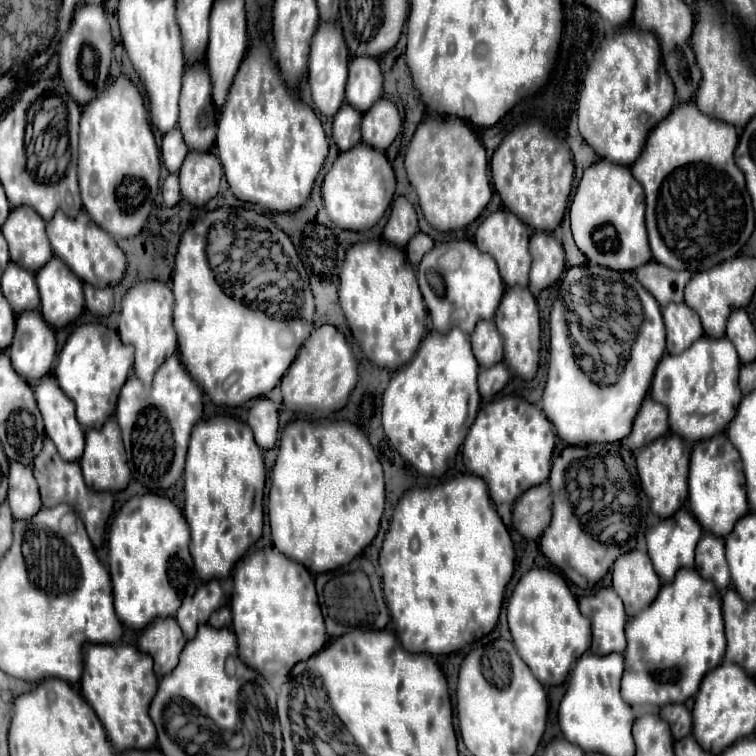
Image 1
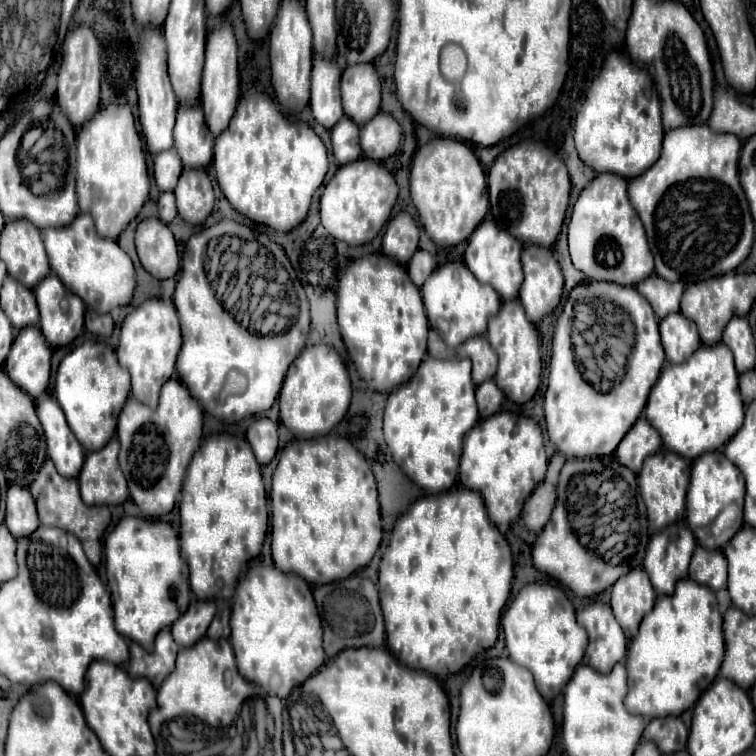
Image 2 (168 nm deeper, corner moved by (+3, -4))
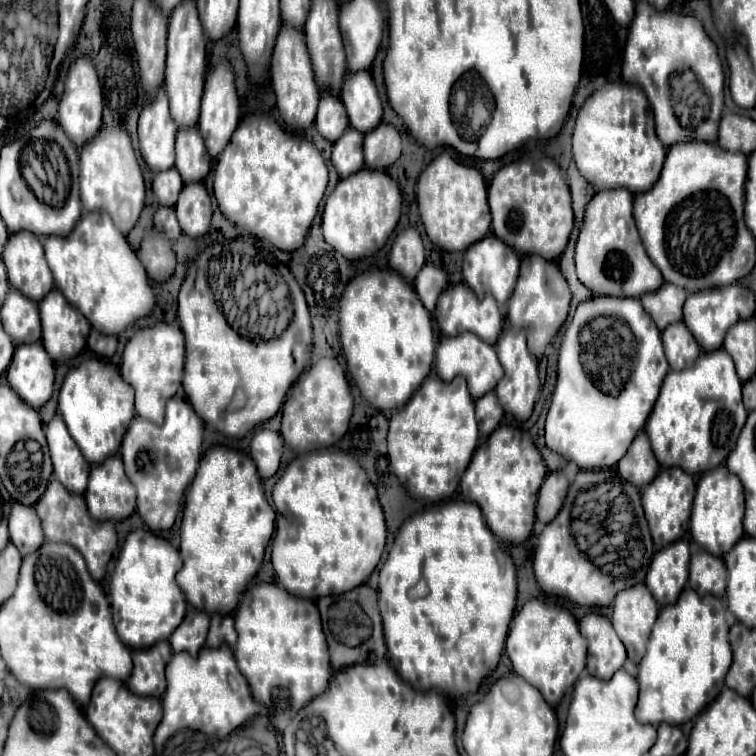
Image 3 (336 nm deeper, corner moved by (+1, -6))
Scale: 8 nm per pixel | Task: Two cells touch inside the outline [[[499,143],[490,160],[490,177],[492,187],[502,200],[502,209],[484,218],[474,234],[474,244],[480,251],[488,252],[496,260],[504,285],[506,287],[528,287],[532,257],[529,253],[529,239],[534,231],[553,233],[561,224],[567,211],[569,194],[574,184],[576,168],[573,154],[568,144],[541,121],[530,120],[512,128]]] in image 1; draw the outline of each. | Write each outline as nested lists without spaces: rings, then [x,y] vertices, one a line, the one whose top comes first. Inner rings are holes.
[[[530,120],[518,124],[512,128],[499,143],[490,160],[490,177],[492,187],[502,200],[502,207],[516,214],[523,223],[528,224],[532,231],[544,231],[553,233],[561,224],[563,216],[567,211],[569,194],[574,184],[576,168],[573,154],[568,144],[564,143],[558,135],[548,128],[541,121]]]
[[[498,209],[484,218],[474,234],[474,244],[480,251],[488,252],[496,260],[504,285],[506,287],[528,287],[532,257],[529,253],[529,239],[532,229],[523,223],[515,213],[507,209]]]

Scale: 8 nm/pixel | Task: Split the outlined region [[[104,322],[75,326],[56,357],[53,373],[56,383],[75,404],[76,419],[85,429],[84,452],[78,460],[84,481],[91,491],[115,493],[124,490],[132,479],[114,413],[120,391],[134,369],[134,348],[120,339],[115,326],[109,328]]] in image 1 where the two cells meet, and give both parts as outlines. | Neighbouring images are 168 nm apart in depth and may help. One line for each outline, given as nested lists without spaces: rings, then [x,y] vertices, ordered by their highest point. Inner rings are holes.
[[[89,322],[89,324],[75,326],[68,336],[65,346],[57,355],[55,366],[53,366],[56,383],[75,404],[76,419],[79,421],[80,427],[85,430],[102,427],[102,424],[106,423],[111,415],[114,415],[120,391],[134,369],[134,348],[120,339],[115,326],[109,328],[103,324],[104,322]]]
[[[111,415],[110,419],[102,424],[102,427],[85,430],[84,452],[78,460],[78,464],[80,464],[84,481],[91,491],[115,493],[124,490],[129,485],[132,474],[127,458],[125,458],[123,445],[120,428],[114,415]]]

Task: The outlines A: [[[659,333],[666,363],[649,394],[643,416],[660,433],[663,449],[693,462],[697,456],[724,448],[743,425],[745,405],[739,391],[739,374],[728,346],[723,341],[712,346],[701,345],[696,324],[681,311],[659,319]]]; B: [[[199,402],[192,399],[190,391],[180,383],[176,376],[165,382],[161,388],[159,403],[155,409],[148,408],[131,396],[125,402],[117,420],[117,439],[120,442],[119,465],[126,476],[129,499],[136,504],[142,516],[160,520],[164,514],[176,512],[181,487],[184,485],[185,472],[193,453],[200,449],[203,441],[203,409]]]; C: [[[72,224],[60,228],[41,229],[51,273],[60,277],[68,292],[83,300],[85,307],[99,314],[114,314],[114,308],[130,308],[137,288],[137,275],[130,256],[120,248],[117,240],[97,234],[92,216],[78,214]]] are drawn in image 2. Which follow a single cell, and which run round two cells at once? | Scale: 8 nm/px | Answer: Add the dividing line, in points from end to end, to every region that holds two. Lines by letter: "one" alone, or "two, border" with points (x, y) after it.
A: two, border (700, 344), (683, 362), (666, 362)
B: one
C: one

